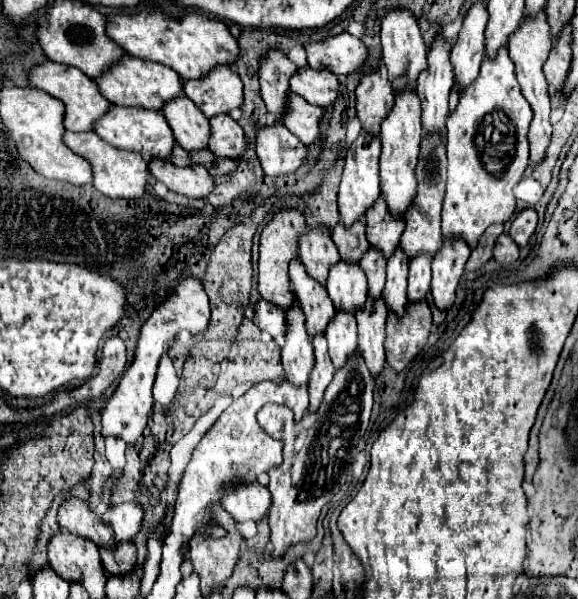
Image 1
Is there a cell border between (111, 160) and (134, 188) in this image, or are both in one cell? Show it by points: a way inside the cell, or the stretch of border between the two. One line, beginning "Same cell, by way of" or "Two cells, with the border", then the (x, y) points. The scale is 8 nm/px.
Same cell, by way of (112, 174), (132, 190)

